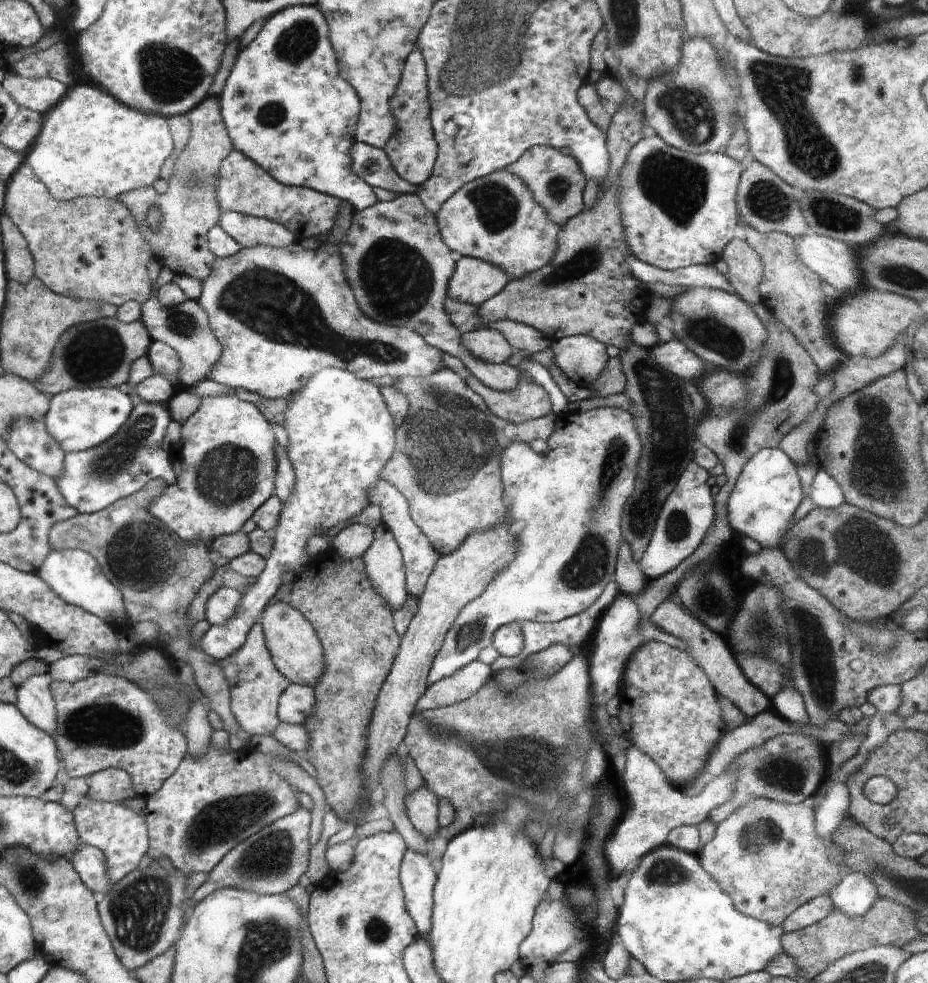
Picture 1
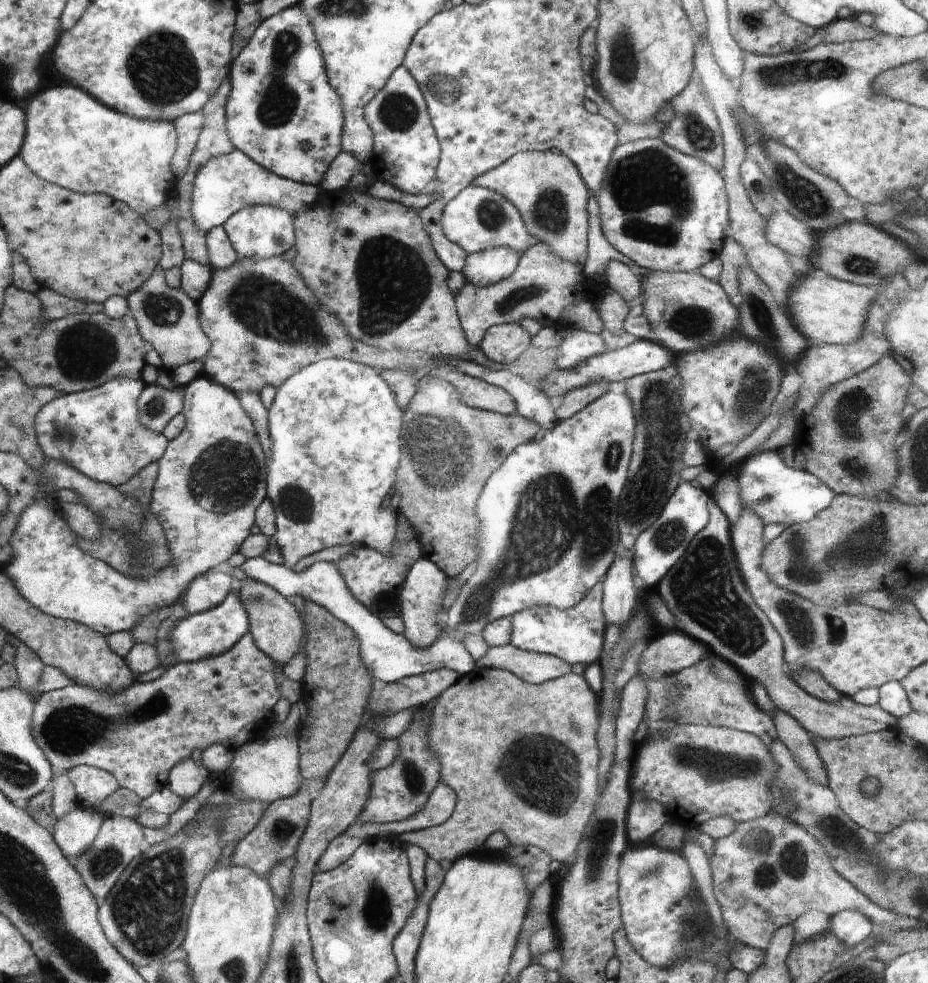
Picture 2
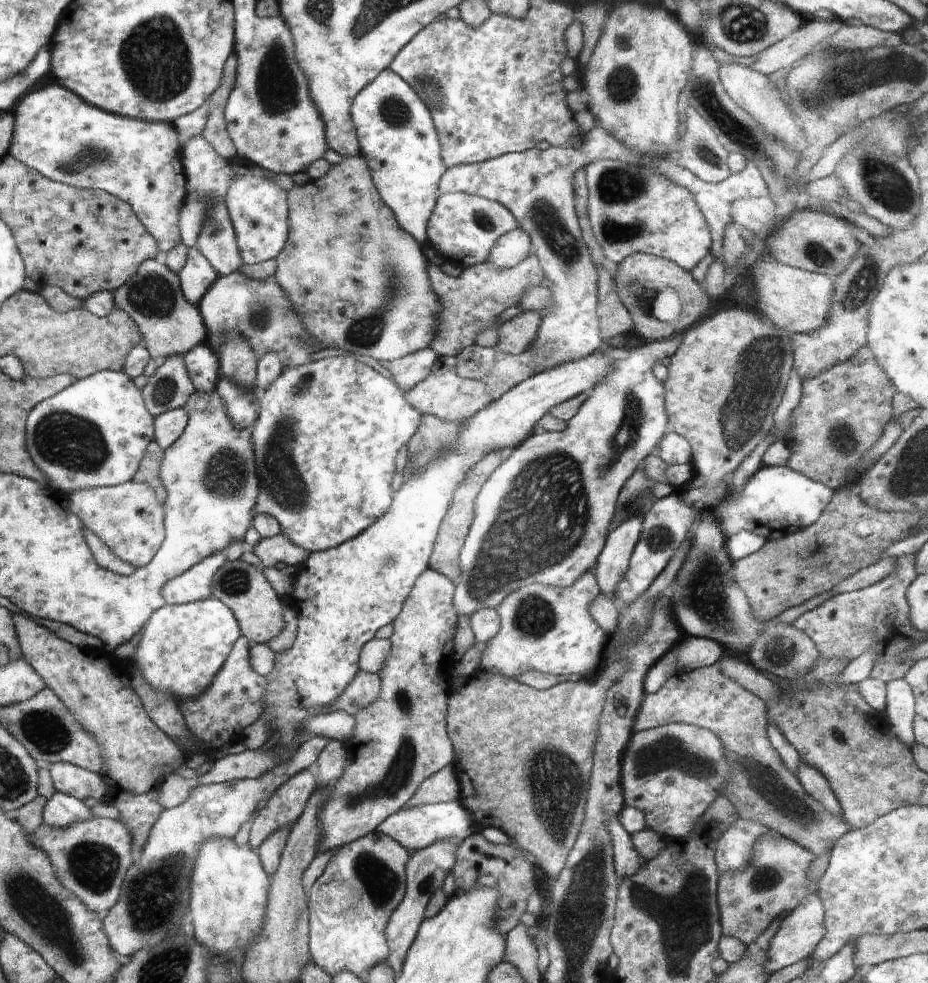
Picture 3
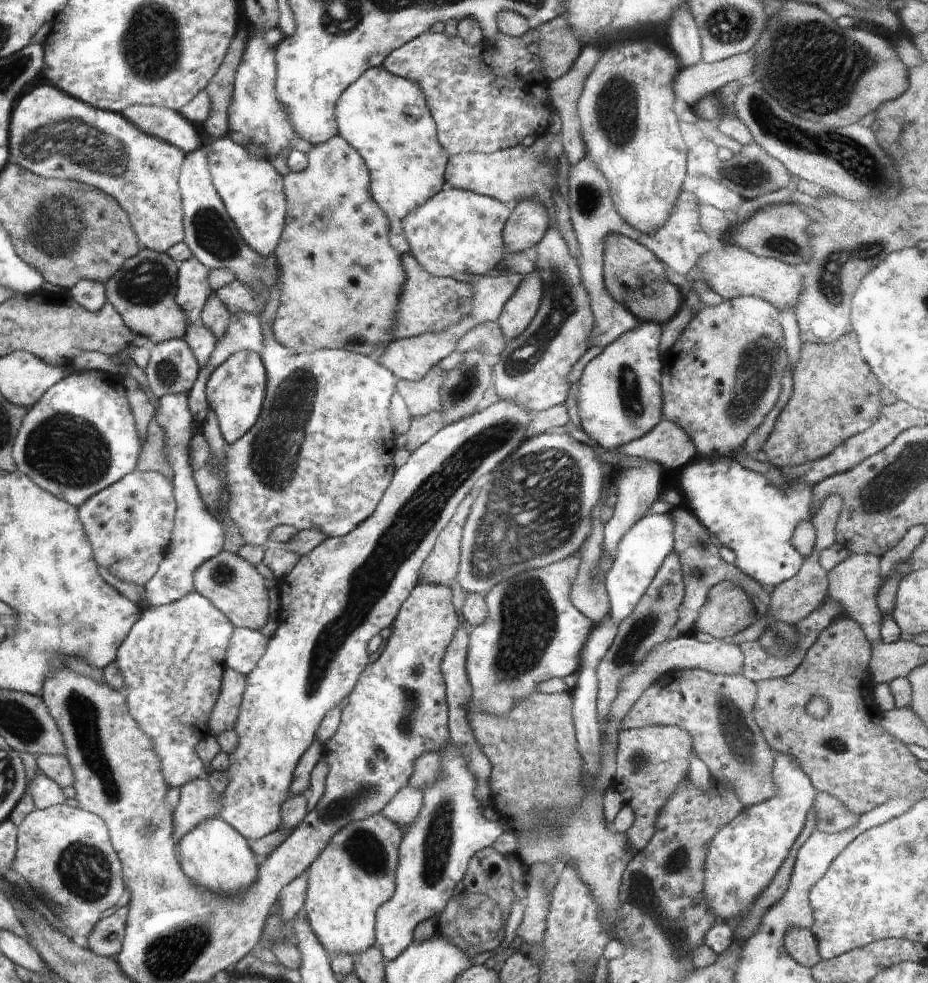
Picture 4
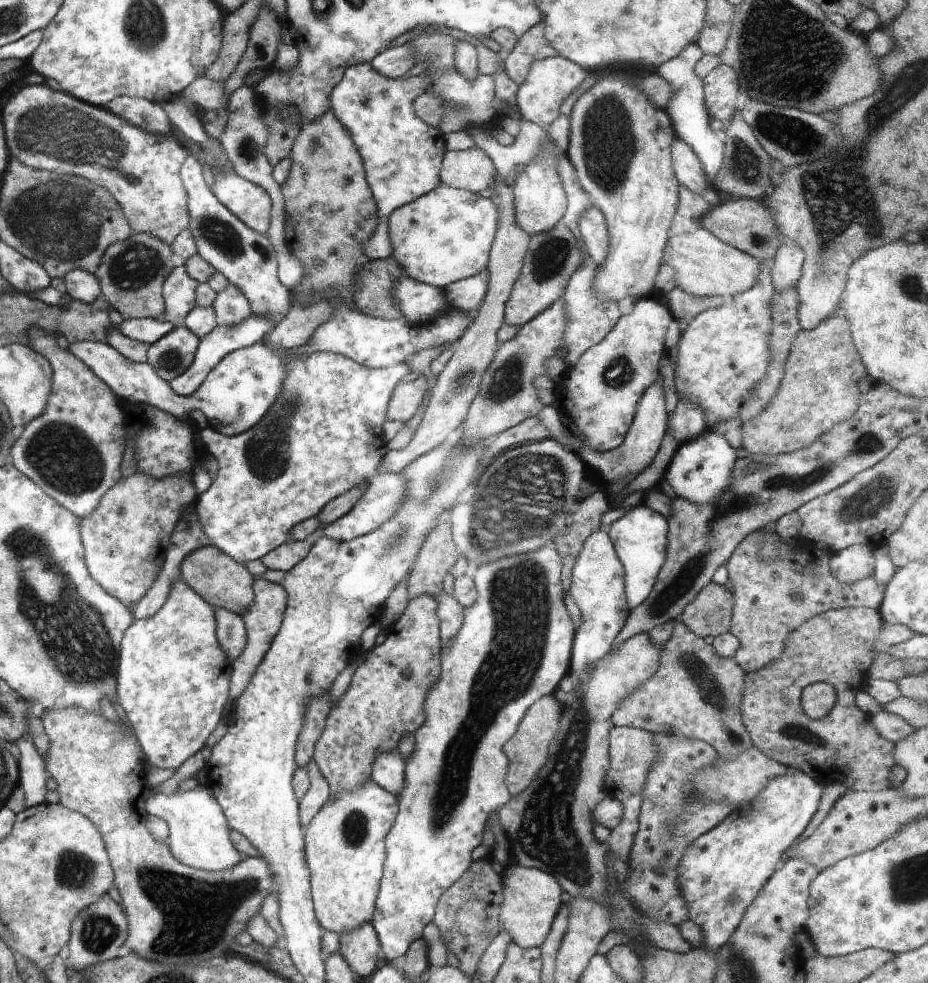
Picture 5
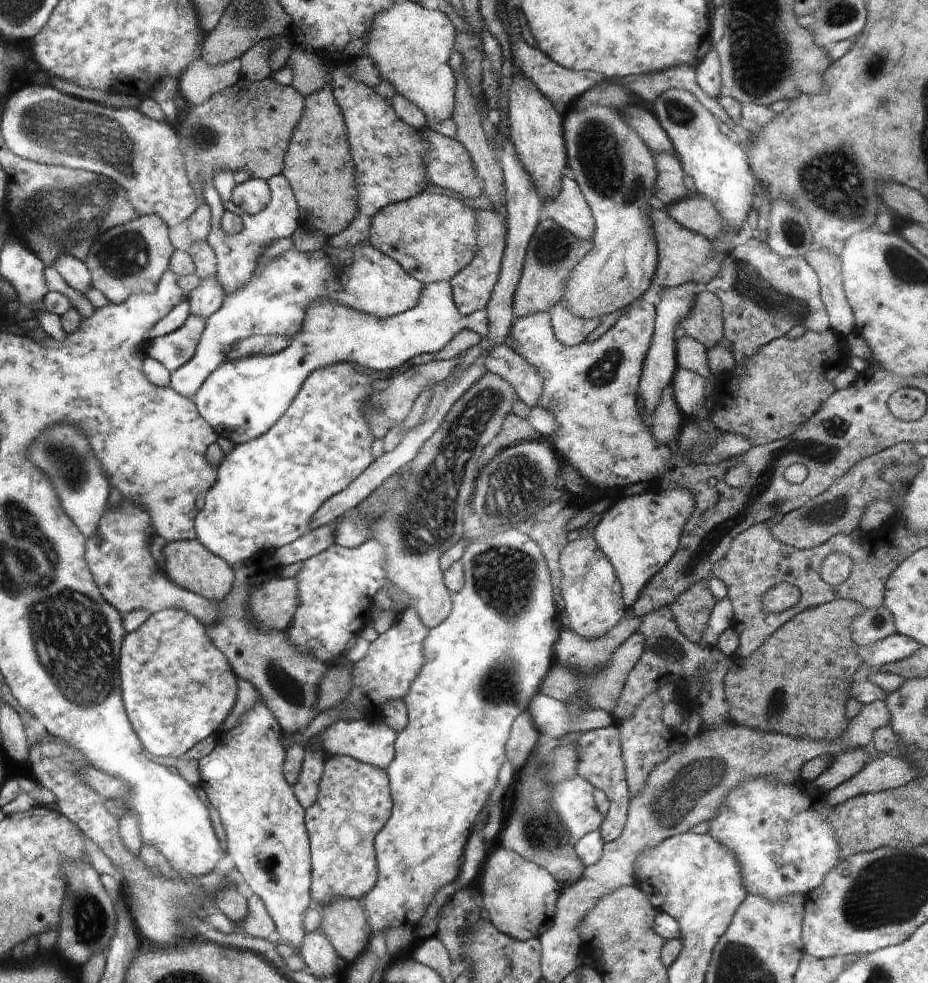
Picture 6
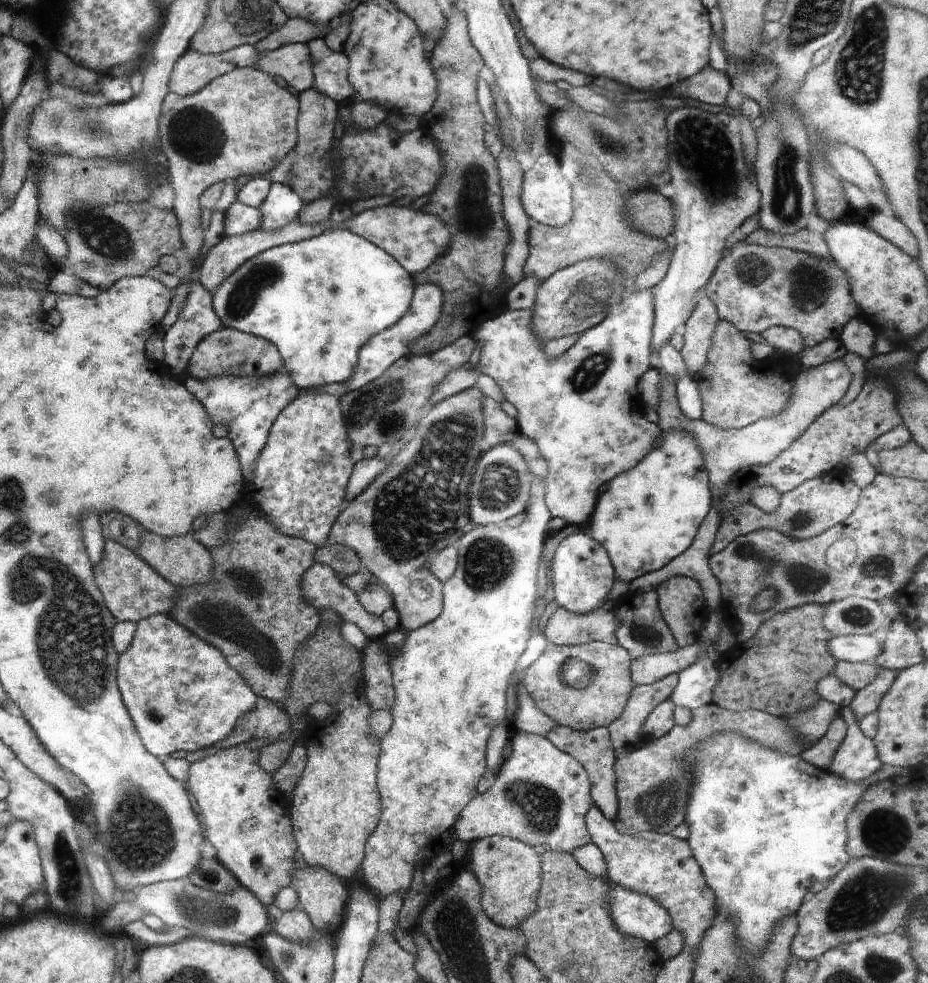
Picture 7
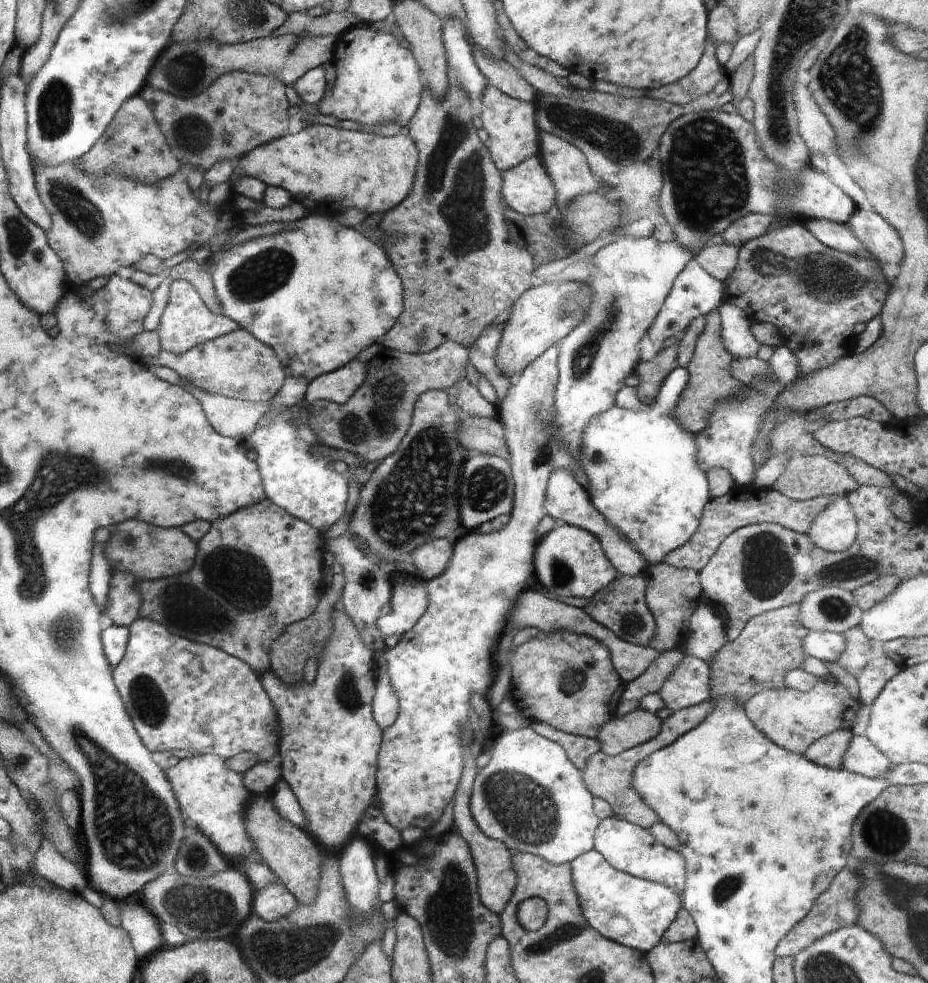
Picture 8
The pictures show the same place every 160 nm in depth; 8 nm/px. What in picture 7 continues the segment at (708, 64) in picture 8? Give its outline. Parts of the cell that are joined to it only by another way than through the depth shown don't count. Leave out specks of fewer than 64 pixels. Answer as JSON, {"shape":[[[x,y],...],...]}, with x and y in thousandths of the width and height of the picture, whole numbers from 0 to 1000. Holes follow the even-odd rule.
{"shape":[[[759,68],[751,76],[733,83],[724,90],[726,97],[736,97],[744,105],[759,104],[780,108],[788,91],[788,81],[782,73]]]}

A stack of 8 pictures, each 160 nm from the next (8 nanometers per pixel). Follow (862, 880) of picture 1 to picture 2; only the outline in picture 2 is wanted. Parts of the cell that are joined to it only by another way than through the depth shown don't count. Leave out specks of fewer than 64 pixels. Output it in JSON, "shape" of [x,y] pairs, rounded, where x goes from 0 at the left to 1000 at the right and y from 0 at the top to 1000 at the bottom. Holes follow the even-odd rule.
{"shape":[[[906,926],[894,934],[897,948],[915,963],[929,958],[944,944],[932,930],[923,926]]]}

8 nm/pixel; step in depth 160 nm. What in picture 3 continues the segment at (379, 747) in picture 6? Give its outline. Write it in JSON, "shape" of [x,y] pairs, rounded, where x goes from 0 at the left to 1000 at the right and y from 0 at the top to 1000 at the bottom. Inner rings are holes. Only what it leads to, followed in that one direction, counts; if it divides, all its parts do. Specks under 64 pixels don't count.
{"shape":[[[489,815],[433,822],[413,834],[405,844],[430,857],[440,867],[446,867],[478,854],[500,855],[506,847],[515,845],[515,842],[508,833],[505,825],[496,816]]]}

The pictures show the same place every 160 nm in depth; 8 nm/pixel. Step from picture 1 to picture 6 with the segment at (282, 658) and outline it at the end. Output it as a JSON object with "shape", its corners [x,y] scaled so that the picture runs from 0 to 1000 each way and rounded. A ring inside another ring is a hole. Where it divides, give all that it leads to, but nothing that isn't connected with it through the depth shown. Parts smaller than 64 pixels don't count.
{"shape":[[[213,547],[202,550],[188,550],[177,557],[179,565],[179,585],[192,596],[202,601],[214,604],[230,612],[240,611],[251,600],[254,586],[251,578],[240,568],[226,562]]]}

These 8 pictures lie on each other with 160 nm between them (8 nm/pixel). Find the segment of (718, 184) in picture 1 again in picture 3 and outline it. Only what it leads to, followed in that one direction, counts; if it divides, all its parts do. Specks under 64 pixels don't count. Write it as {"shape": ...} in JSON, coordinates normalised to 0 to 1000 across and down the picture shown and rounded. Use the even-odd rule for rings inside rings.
{"shape":[[[644,162],[634,166],[629,174],[635,195],[633,217],[637,233],[658,267],[668,268],[679,259],[696,257],[723,264],[745,277],[765,256],[767,241],[764,230],[746,194],[718,182],[707,172],[681,164]]]}

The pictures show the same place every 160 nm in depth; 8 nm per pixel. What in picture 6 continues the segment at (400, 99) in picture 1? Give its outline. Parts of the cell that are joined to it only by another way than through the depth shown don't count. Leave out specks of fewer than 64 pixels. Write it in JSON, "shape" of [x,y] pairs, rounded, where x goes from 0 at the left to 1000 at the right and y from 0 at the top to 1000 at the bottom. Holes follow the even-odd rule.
{"shape":[[[362,67],[357,75],[357,86],[374,130],[387,195],[387,214],[375,232],[353,242],[351,248],[373,256],[398,248],[401,221],[411,212],[456,195],[462,185],[458,172],[458,156],[462,146],[454,141],[449,131],[441,129],[427,118],[421,101],[409,99],[402,89],[384,81],[373,67]]]}

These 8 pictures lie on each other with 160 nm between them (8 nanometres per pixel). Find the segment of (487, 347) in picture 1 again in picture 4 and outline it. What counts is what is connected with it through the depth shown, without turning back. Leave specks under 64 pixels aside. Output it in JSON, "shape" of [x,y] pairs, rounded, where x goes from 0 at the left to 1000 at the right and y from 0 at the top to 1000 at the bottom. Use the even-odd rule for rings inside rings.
{"shape":[[[578,274],[573,279],[566,280],[536,326],[545,349],[567,336],[582,313],[585,299],[586,292],[581,276]]]}

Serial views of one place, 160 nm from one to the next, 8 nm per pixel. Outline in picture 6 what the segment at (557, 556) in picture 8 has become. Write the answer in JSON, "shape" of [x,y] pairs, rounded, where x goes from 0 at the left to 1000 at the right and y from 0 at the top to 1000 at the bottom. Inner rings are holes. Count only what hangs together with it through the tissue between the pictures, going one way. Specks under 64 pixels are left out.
{"shape":[[[630,545],[614,550],[607,557],[602,575],[607,584],[603,600],[615,641],[633,652],[649,650],[678,623],[678,619],[672,614],[670,597],[659,573],[647,560],[640,547]]]}

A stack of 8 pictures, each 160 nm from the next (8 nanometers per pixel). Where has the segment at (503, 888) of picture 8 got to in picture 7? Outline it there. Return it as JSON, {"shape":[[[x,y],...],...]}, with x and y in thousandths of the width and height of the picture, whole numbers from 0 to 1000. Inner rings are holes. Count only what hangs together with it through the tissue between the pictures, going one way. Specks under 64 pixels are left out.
{"shape":[[[537,849],[513,854],[506,859],[509,887],[518,899],[518,921],[530,938],[545,944],[559,943],[579,925],[583,871],[587,866],[586,862],[574,862]]]}

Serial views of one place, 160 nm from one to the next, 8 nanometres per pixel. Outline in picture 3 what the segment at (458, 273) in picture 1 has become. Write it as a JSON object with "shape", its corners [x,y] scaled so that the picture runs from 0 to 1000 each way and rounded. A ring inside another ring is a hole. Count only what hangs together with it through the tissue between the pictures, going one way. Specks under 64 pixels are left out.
{"shape":[[[560,232],[542,238],[526,257],[524,267],[538,274],[548,274],[560,269],[574,257],[571,241]]]}

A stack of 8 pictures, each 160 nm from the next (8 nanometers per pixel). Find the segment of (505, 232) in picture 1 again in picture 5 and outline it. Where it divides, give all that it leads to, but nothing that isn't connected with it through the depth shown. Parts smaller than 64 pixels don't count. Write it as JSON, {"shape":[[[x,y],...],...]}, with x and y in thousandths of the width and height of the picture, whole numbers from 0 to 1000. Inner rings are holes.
{"shape":[[[476,185],[456,200],[429,211],[418,221],[419,241],[425,261],[442,283],[478,295],[485,288],[524,277],[527,256],[538,232],[538,212],[513,196],[486,190]]]}

